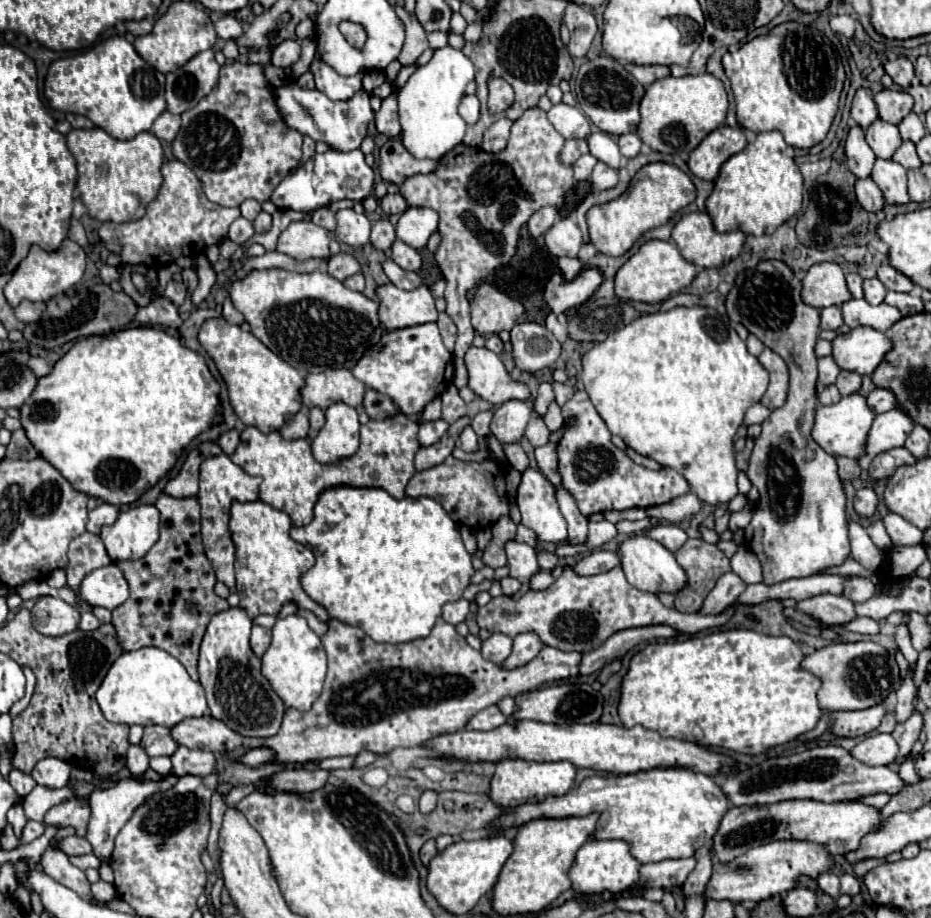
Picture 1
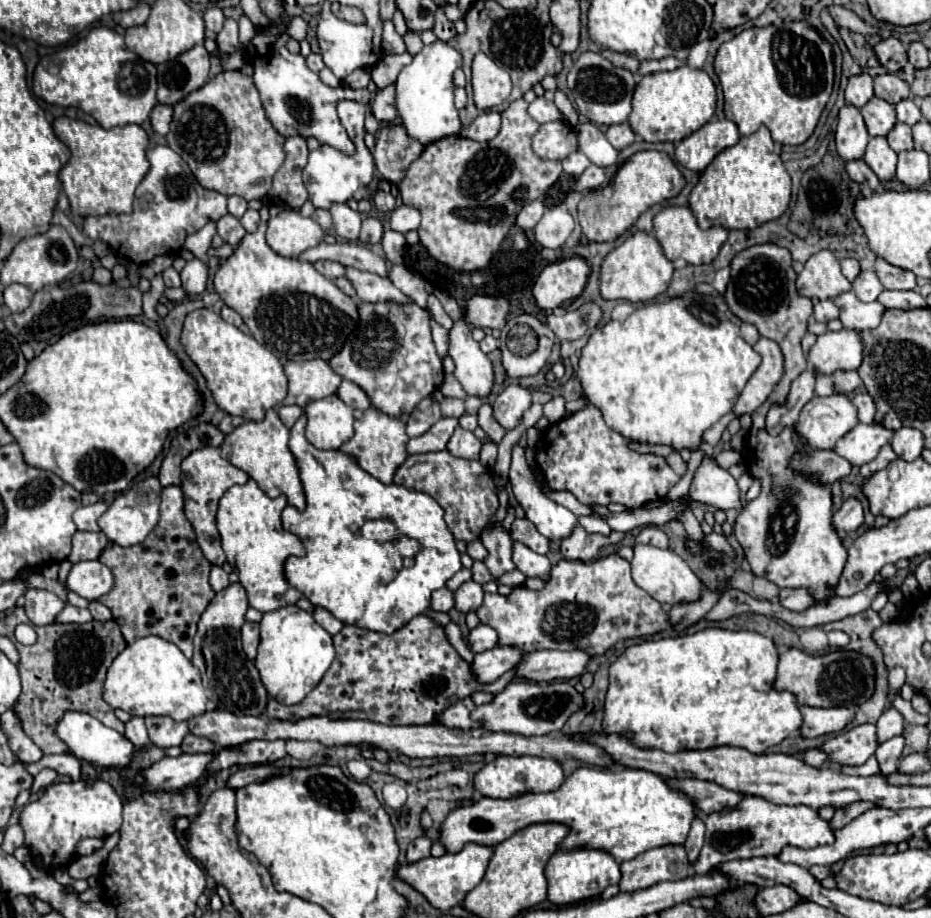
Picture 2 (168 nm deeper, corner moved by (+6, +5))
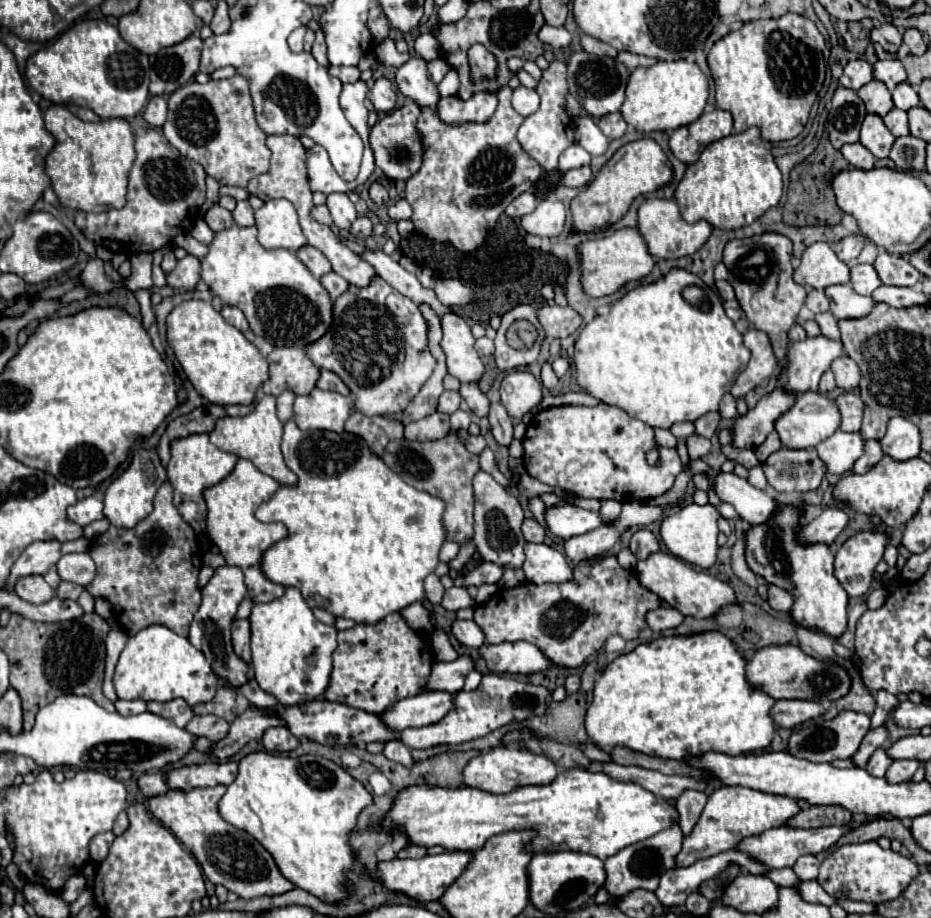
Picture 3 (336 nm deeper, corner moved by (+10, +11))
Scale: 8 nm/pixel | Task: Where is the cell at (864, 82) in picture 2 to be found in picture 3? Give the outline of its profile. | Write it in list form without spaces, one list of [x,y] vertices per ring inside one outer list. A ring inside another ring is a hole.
[[[853,60],[843,70],[841,86],[851,88],[851,90],[857,92],[861,86],[865,86],[871,80],[873,80],[873,66],[865,60]]]

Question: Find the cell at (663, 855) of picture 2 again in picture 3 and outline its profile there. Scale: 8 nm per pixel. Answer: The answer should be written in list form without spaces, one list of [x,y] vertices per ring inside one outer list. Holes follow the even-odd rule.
[[[675,824],[671,828],[665,828],[663,832],[657,832],[655,836],[651,836],[643,842],[637,842],[633,846],[623,848],[615,856],[609,856],[605,860],[605,872],[607,872],[605,888],[607,888],[607,892],[611,896],[625,896],[627,892],[633,892],[639,888],[655,892],[663,872],[675,868],[675,856],[679,854],[681,842],[683,842],[683,834],[681,834],[681,828]]]

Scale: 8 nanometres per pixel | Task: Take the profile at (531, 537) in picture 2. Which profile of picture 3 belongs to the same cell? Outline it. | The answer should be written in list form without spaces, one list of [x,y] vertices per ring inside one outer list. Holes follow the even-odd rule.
[[[525,518],[521,530],[523,530],[523,536],[525,536],[527,542],[541,544],[543,538],[545,538],[545,528],[537,520],[533,520],[533,518]]]

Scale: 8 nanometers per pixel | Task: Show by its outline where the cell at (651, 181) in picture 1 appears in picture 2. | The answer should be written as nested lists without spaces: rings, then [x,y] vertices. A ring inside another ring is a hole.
[[[643,150],[643,152],[633,154],[617,170],[613,182],[607,188],[591,190],[579,202],[579,224],[581,224],[583,236],[593,242],[617,240],[621,234],[625,234],[631,228],[631,224],[647,208],[679,194],[683,184],[685,184],[685,180],[681,176],[681,172],[677,170],[675,162],[667,154],[657,152],[657,150]]]

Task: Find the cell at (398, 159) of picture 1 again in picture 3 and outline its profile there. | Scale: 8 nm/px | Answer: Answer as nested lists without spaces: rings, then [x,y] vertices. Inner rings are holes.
[[[409,102],[409,104],[405,104],[405,106],[397,108],[397,110],[393,110],[385,118],[381,118],[371,128],[371,136],[369,138],[371,138],[371,148],[373,148],[373,154],[375,154],[375,164],[391,180],[407,180],[421,166],[423,146],[419,142],[417,128],[415,128],[415,122],[419,118],[419,112],[421,112],[419,106],[415,102]]]

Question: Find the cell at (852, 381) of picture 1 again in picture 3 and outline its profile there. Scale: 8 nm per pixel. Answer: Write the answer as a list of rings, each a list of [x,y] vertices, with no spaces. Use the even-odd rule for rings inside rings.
[[[849,356],[837,358],[837,360],[831,364],[831,370],[833,370],[833,374],[835,374],[835,380],[837,380],[837,386],[839,386],[839,388],[843,388],[843,390],[855,390],[855,388],[859,386],[861,374],[859,374],[857,364],[855,364]]]

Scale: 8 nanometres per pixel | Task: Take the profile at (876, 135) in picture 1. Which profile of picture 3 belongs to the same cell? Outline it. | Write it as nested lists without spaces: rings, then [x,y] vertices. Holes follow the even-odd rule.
[[[871,80],[857,94],[863,100],[863,104],[865,104],[865,108],[867,108],[869,114],[877,114],[877,116],[883,118],[893,108],[891,92],[879,80]]]

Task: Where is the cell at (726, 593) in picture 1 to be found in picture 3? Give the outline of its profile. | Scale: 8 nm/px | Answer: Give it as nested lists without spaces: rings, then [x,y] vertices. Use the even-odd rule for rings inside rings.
[[[661,606],[657,610],[647,612],[647,624],[655,632],[661,632],[661,630],[667,630],[667,628],[677,628],[683,620],[685,620],[685,616],[679,610],[669,608],[669,606],[665,606],[665,608]]]

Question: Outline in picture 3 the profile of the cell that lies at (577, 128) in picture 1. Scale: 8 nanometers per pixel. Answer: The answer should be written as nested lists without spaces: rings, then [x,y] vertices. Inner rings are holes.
[[[519,86],[517,90],[513,90],[513,108],[521,114],[521,116],[529,116],[533,112],[539,110],[539,94],[535,90],[529,90],[525,86]]]

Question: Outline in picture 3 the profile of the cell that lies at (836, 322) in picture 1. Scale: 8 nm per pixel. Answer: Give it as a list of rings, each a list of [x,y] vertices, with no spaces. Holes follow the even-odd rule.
[[[807,290],[807,300],[805,300],[805,306],[813,312],[813,314],[821,314],[821,312],[829,312],[829,300],[825,296],[823,290]]]

